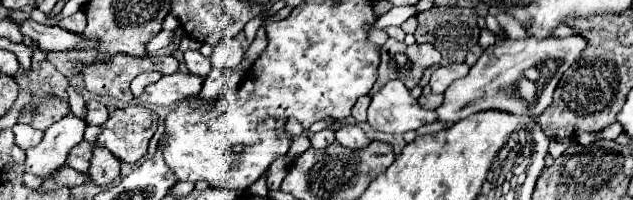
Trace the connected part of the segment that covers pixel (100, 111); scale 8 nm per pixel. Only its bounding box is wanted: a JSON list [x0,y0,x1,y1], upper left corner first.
[85,101,109,125]

